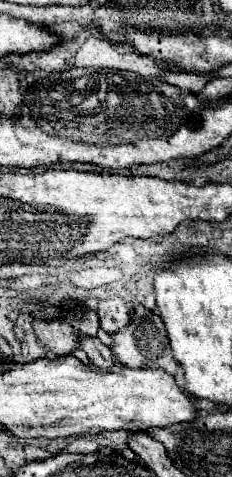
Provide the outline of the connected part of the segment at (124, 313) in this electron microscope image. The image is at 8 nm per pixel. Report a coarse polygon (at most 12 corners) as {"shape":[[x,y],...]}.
{"shape":[[120,296],[98,302],[100,328],[124,328],[132,314]]}

